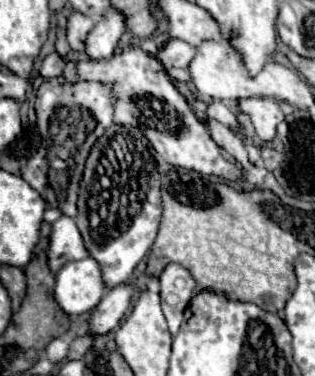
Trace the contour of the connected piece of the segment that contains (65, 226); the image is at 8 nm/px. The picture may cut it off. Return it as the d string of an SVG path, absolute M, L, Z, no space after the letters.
M62 215L54 225L50 233L48 243L48 267L52 273L58 273L66 261L84 259L88 255L82 237L78 233L76 221L72 217Z

